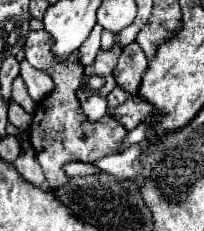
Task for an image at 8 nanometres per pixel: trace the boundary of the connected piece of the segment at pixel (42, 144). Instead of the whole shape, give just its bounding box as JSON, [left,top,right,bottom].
[25,30,127,188]

